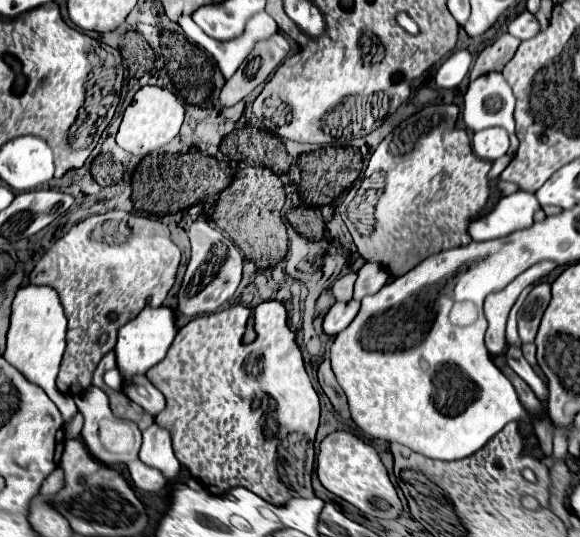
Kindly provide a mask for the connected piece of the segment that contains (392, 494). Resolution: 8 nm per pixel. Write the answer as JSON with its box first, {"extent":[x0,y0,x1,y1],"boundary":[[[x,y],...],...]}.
{"extent":[316,431,402,519],"boundary":[[[334,431],[322,441],[316,473],[318,473],[320,483],[330,493],[352,503],[364,515],[372,515],[372,517],[380,517],[380,519],[398,519],[402,515],[402,501],[396,493],[396,487],[392,485],[392,481],[388,477],[384,463],[378,457],[376,449],[352,433]]]}

